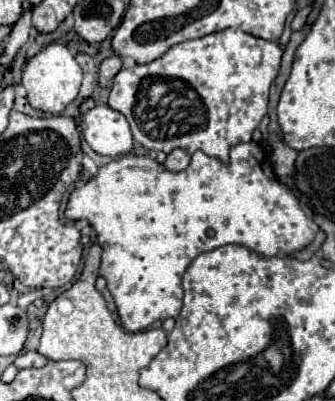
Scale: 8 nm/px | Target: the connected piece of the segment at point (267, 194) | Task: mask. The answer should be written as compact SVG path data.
M249 141L249 143L239 143L231 149L231 161L225 165L221 163L219 159L215 157L209 157L205 155L203 151L195 151L193 153L193 159L191 159L191 165L185 169L185 171L179 171L179 173L173 173L169 169L165 169L165 165L157 163L155 159L151 157L137 157L137 155L127 155L127 157L119 157L119 159L113 159L111 163L107 163L105 167L99 169L99 173L95 177L91 177L87 183L83 183L81 187L77 187L71 197L69 197L69 203L67 203L67 211L65 215L69 219L87 219L93 229L97 231L97 243L101 245L103 249L103 259L101 259L101 269L99 269L99 275L103 275L107 279L107 289L111 291L113 299L115 299L115 305L117 305L117 313L119 313L119 319L121 319L121 325L127 329L127 331L141 331L141 329L147 329L151 327L153 323L157 321L165 321L169 317L177 317L179 311L181 311L181 305L183 305L183 287L181 287L181 279L183 279L183 273L185 269L189 267L189 263L205 253L205 251L213 251L221 245L227 245L227 243L239 243L247 249L251 249L253 253L259 253L261 257L291 257L291 253L295 251L301 251L305 249L317 235L319 227L315 225L309 209L305 207L305 203L299 201L299 197L289 191L287 185L283 185L277 177L275 177L275 171L271 169L271 161L269 157L265 155L265 151L261 149L259 143L255 141Z

